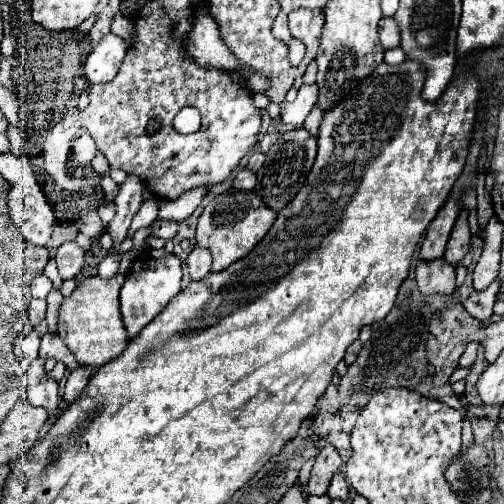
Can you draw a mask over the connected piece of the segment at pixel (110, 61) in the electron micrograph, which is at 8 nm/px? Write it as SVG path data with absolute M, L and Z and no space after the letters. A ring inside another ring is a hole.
M107 34L93 48L93 52L87 58L87 64L85 64L87 80L91 84L111 82L119 72L119 66L123 62L123 56L125 56L127 48L129 48L129 44L123 38L119 38L115 34Z

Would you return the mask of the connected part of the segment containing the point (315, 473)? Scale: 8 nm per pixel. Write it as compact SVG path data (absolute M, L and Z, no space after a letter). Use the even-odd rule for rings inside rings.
M327 446L323 448L319 454L317 454L317 460L315 460L315 466L311 470L311 478L309 478L309 484L307 484L307 490L309 494L317 494L317 496L323 496L329 488L329 482L333 478L335 472L339 472L343 460L339 456L339 452L333 448L333 446Z

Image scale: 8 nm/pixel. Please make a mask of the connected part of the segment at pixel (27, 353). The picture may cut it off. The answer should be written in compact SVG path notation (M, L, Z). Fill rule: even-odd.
M33 330L29 332L27 336L19 336L13 344L13 350L15 350L15 356L19 360L19 364L23 368L27 368L35 358L37 358L37 352L39 352L39 340L41 336Z

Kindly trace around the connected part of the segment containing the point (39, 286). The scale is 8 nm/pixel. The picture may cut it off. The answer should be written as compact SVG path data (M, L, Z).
M41 274L41 276L37 276L37 278L31 282L31 296L33 296L33 298L47 298L47 294L49 294L51 288L53 288L53 286L51 286L51 280L49 280L45 274Z

